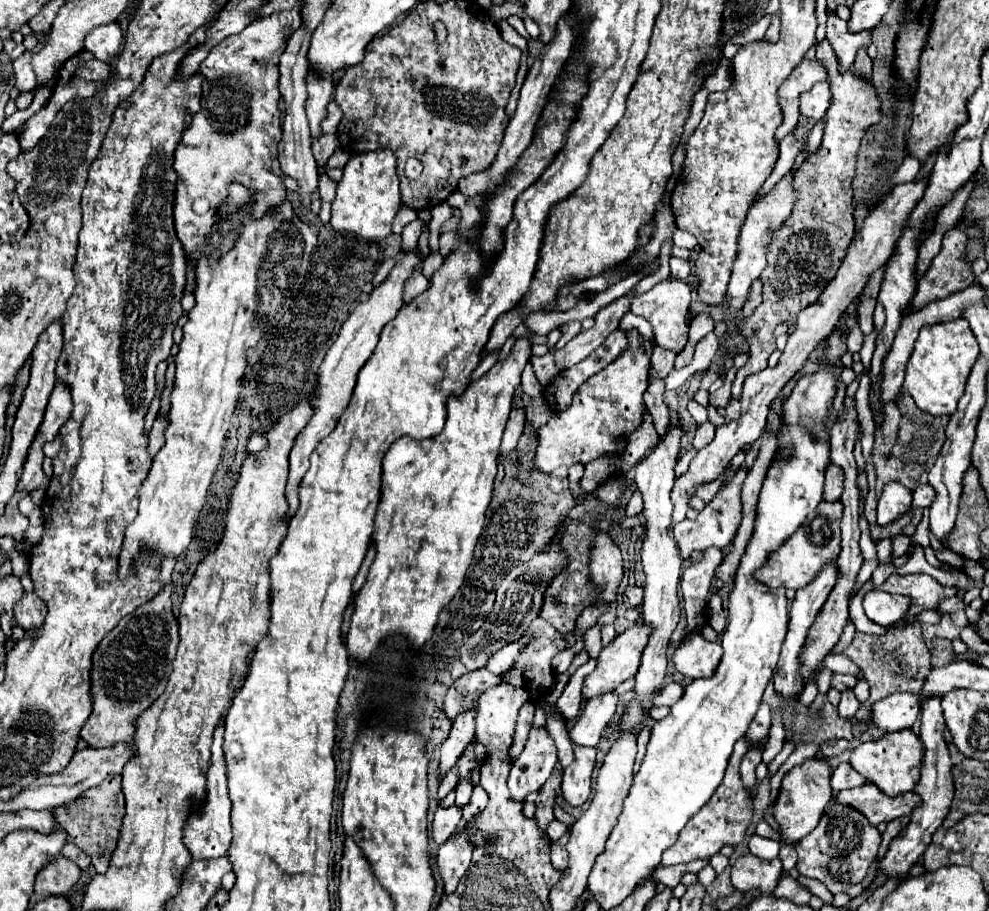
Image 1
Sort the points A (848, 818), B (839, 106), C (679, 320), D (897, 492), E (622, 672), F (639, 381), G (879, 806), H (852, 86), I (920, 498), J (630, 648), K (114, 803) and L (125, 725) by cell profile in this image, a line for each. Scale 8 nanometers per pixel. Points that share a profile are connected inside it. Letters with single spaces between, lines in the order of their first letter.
A
B H
C
D
E J
F
G
I
K
L

